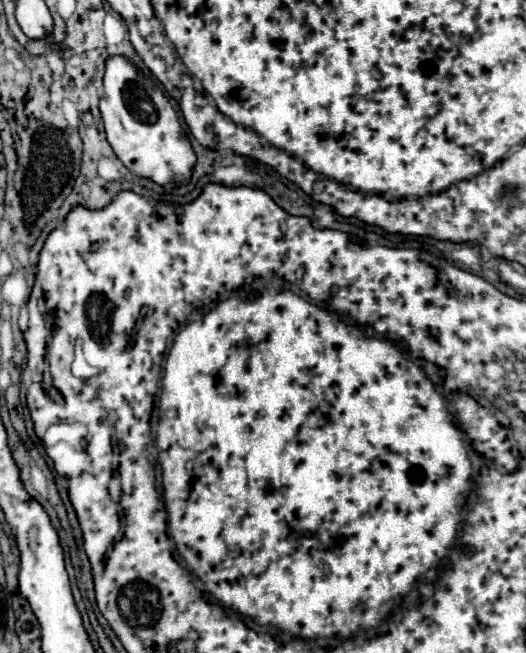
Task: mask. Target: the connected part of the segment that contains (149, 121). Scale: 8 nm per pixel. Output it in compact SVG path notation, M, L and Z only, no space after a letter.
M110 56L104 72L104 94L100 98L100 114L106 126L110 146L122 164L156 184L170 184L178 176L190 180L196 162L190 140L180 126L178 114L156 84L140 74L140 70L126 56Z

